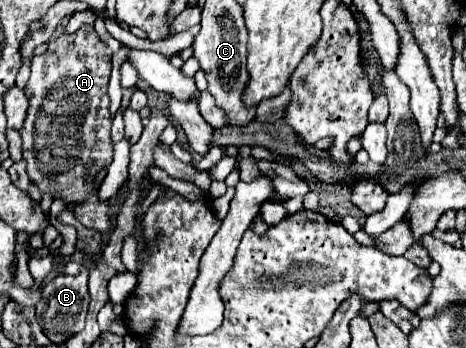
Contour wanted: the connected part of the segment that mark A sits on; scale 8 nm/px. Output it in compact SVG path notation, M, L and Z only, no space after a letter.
M82 26L78 32L74 34L62 34L58 40L50 40L48 42L48 48L44 54L40 56L34 56L32 58L32 74L30 74L30 80L24 88L26 96L28 96L28 114L26 114L26 120L24 120L24 126L20 130L20 138L22 138L22 156L26 160L26 172L28 172L28 178L30 182L34 182L38 186L38 190L42 194L50 194L52 198L62 198L64 204L74 204L74 202L80 202L76 206L76 218L86 226L86 228L96 228L100 232L108 232L112 230L112 224L110 224L110 206L108 202L100 202L98 200L98 194L94 192L94 178L96 174L102 170L102 168L108 168L110 162L112 162L112 142L110 142L110 126L112 126L112 120L110 120L110 98L108 98L108 78L110 78L110 60L112 60L112 52L108 50L108 46L104 46L104 42L100 42L100 36L96 34L94 26Z

